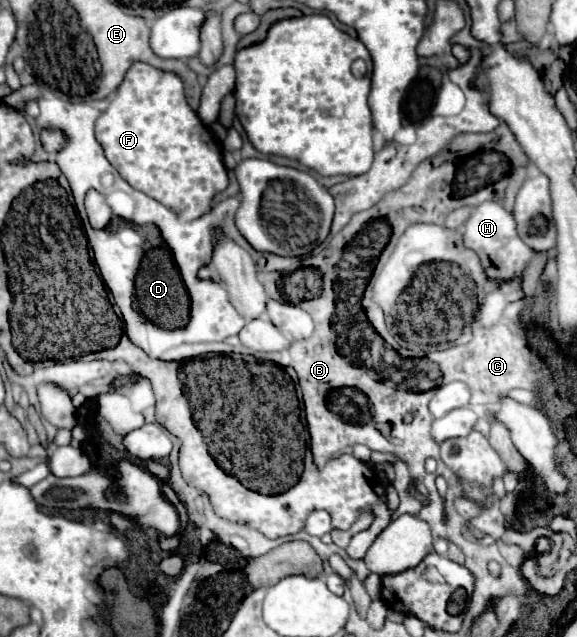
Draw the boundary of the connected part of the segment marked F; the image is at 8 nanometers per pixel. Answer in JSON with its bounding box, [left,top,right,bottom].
[95,62,229,220]

